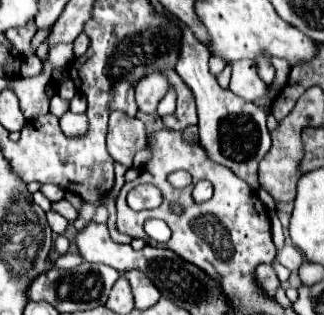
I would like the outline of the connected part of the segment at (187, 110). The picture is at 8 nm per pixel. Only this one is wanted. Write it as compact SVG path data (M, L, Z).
M164 71L164 75L170 79L170 85L176 89L178 93L178 107L174 111L174 115L162 117L164 127L174 129L174 131L182 131L188 125L196 125L196 103L194 97L190 93L190 89L184 85L184 81L178 77L176 71Z

